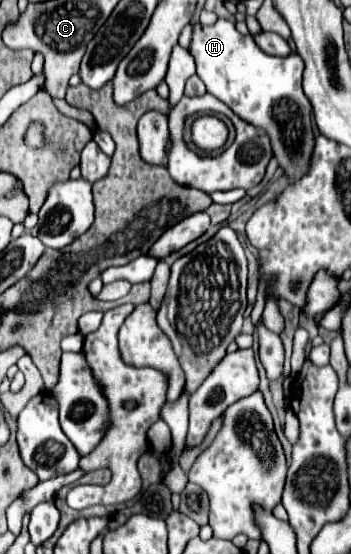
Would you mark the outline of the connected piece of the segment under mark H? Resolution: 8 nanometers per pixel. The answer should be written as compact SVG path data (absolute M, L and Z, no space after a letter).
M224 18L214 26L196 24L190 52L196 60L196 74L204 82L206 92L224 102L242 120L268 134L272 154L278 160L282 174L290 182L306 176L314 150L314 130L312 104L302 90L302 58L296 52L286 58L268 56L250 34L240 34L234 22Z

